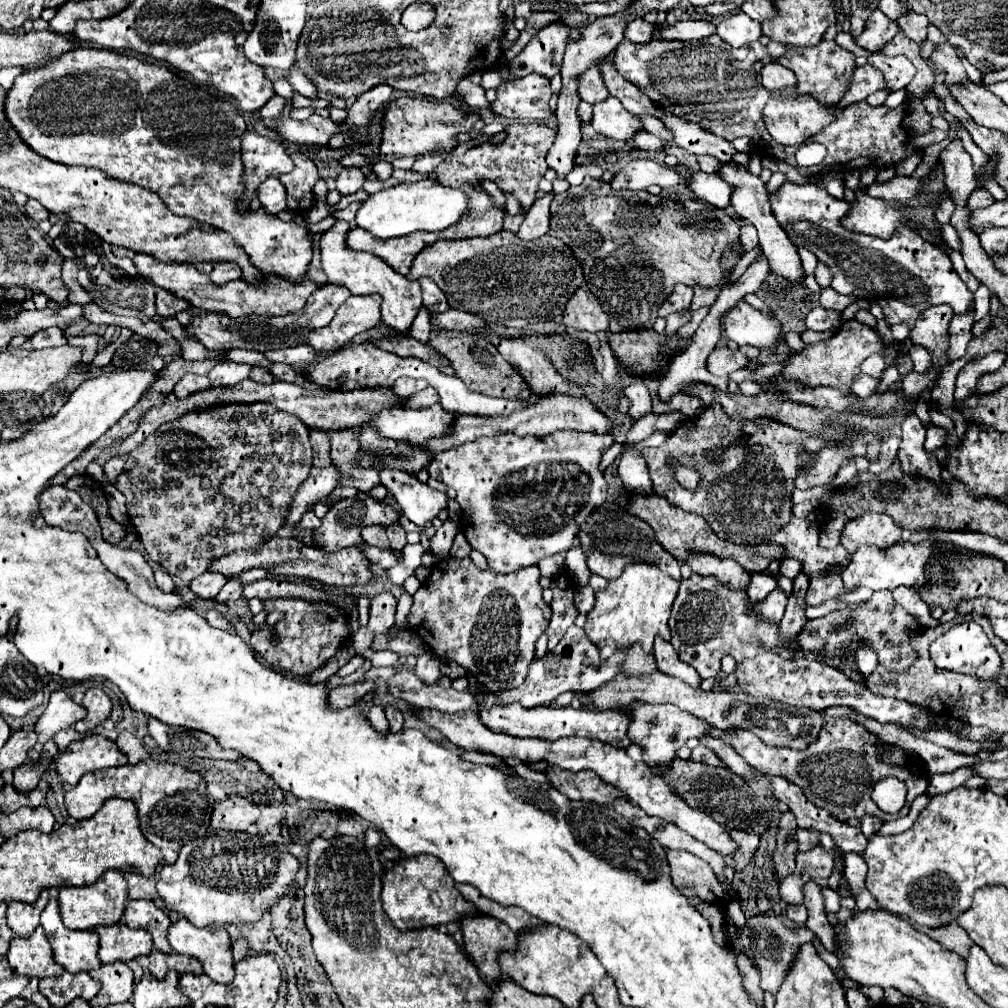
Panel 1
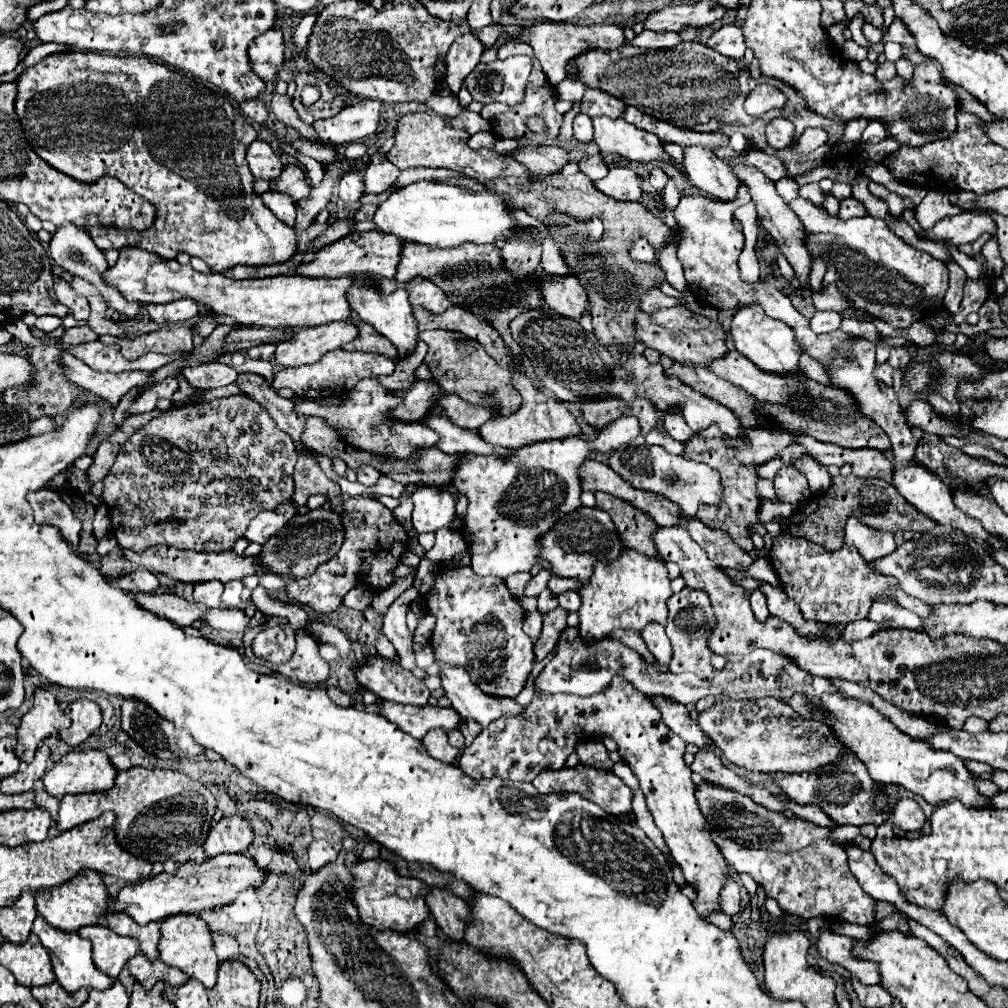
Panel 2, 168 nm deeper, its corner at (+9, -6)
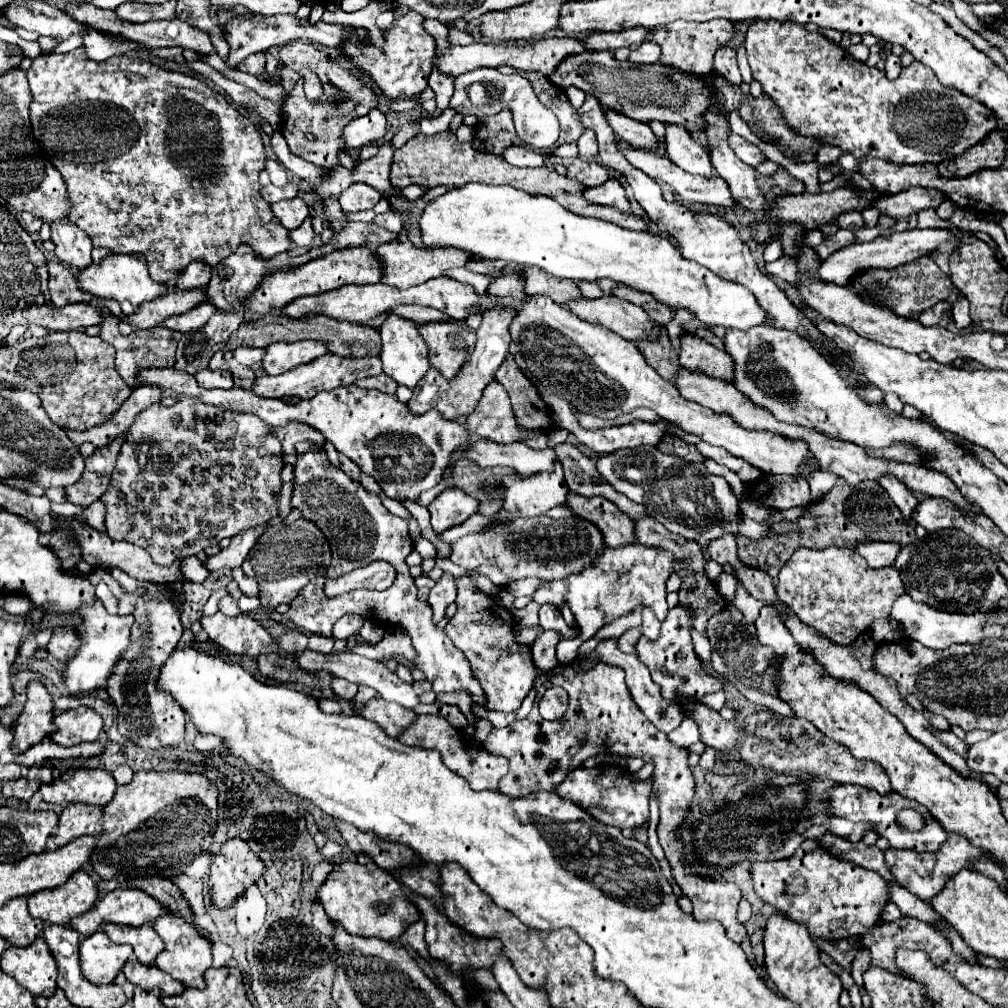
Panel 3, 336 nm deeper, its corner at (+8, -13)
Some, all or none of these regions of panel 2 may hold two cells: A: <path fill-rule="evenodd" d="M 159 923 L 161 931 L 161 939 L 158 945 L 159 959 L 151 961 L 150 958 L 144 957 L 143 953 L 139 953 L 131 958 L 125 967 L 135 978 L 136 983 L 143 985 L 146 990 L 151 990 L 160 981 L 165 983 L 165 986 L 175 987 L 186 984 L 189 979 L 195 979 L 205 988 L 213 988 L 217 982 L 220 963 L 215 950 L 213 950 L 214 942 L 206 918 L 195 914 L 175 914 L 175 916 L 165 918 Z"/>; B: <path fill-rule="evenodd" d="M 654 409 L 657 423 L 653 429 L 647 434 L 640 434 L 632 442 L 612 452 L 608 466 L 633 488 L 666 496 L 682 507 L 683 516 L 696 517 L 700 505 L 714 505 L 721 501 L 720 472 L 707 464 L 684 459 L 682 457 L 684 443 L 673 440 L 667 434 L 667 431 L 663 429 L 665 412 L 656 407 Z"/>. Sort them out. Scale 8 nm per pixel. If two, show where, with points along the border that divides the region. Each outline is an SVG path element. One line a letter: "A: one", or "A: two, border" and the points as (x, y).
A: two, border (159, 959), (168, 965), (178, 967), (190, 978)
B: two, border (643, 434), (649, 443), (658, 444), (673, 454), (681, 455)

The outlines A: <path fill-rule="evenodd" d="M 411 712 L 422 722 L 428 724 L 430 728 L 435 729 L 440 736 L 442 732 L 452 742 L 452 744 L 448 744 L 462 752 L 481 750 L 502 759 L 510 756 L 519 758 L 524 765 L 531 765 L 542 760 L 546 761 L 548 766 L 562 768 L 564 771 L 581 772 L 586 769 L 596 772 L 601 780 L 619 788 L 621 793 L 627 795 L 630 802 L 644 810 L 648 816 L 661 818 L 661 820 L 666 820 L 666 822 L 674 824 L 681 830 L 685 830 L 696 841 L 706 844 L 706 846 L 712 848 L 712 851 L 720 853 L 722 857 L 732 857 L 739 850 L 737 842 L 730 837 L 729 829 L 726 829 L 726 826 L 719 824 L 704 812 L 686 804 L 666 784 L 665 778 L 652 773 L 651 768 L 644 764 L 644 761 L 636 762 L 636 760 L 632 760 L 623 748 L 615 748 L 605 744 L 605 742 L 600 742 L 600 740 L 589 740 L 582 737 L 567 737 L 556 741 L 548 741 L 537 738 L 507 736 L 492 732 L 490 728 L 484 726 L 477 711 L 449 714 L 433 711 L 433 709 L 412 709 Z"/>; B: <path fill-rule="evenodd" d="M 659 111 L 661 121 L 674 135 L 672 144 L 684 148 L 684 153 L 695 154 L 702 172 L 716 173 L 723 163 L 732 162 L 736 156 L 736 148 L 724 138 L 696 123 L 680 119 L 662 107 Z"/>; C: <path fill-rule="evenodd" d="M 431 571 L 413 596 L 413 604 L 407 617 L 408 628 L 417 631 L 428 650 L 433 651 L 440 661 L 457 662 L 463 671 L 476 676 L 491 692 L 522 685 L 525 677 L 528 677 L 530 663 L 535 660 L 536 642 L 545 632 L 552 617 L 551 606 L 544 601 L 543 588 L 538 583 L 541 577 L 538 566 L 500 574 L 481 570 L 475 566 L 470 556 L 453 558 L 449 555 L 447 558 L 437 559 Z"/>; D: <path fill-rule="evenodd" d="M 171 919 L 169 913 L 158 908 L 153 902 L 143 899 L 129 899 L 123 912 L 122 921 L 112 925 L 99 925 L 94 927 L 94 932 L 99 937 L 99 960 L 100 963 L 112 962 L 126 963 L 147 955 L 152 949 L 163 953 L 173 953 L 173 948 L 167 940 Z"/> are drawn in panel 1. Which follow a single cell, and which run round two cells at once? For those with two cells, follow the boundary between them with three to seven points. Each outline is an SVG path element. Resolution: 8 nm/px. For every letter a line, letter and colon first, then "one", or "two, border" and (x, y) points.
A: one
B: two, border (696, 155), (698, 153), (706, 153), (723, 162)
C: one
D: two, border (121, 921), (129, 927), (145, 930), (151, 936), (154, 947)

